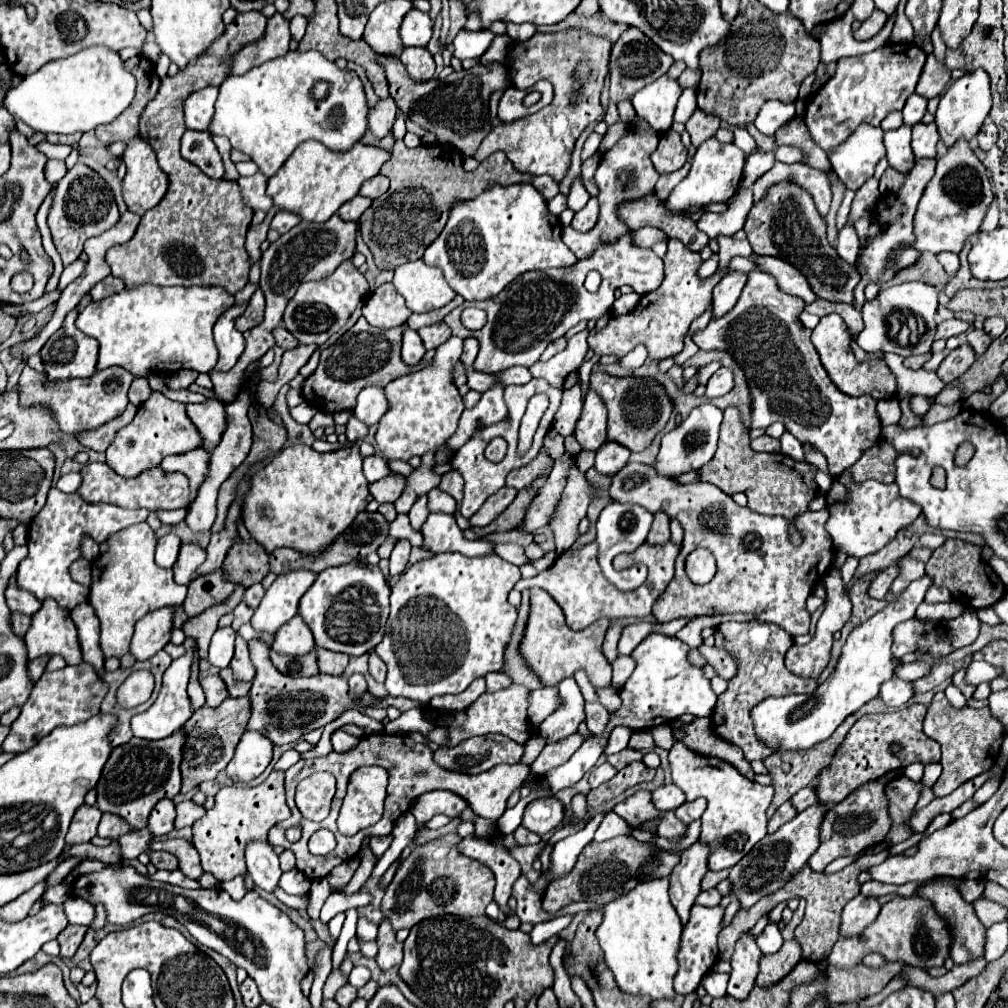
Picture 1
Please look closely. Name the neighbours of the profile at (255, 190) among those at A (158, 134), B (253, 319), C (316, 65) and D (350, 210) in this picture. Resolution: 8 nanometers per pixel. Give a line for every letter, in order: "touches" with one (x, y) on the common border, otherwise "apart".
A: touches (242, 198)
B: apart
C: touches (263, 173)
D: apart

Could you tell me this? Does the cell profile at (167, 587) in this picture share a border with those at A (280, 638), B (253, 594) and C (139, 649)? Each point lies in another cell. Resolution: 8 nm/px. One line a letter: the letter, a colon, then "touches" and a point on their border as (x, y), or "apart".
A: apart
B: apart
C: touches (141, 618)

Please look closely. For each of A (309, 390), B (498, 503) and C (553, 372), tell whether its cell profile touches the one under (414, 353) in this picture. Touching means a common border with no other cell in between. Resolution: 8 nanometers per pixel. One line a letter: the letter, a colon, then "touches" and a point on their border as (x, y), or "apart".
A: touches (400, 351)
B: apart
C: apart

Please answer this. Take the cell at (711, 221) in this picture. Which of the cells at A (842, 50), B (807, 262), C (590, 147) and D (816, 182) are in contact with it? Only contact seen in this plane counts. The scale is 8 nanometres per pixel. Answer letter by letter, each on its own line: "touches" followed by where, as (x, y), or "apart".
A: apart
B: touches (747, 215)
C: apart
D: touches (752, 194)

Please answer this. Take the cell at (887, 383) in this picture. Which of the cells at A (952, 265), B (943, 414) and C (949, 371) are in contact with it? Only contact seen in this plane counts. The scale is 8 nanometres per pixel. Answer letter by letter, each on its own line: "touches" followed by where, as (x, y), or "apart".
A: apart
B: apart
C: apart

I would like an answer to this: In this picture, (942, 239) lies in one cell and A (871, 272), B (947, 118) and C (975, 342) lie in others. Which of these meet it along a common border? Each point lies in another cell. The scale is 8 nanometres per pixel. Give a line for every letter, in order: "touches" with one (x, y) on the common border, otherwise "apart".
A: touches (917, 205)
B: touches (960, 139)
C: apart

